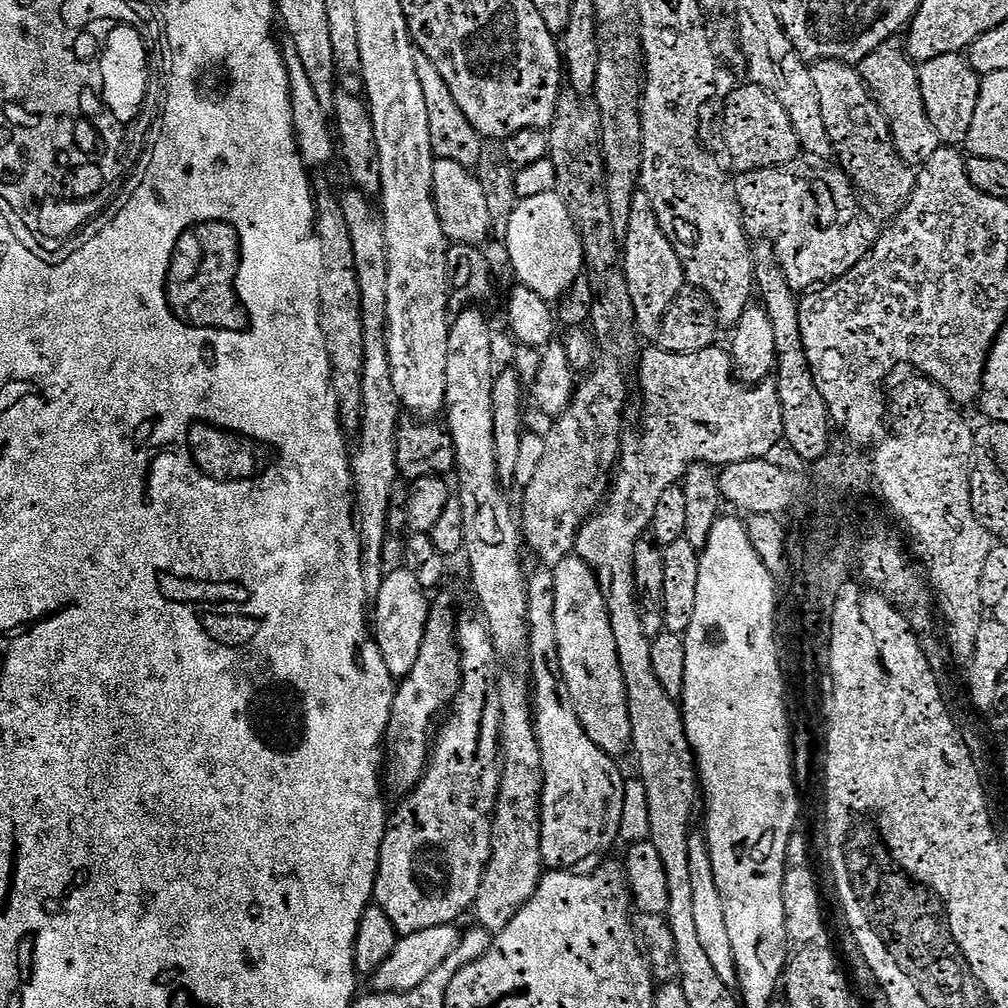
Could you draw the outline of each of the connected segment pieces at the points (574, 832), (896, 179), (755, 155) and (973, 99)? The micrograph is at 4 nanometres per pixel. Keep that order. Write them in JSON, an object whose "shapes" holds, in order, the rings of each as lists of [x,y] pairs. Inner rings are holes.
{"shapes":[[[[582,724],[576,728],[572,744],[576,744],[576,752],[568,752],[564,760],[541,760],[540,852],[543,863],[552,870],[568,870],[591,856],[600,856],[603,848],[615,842],[624,816],[620,788],[612,781],[613,757],[600,749]]],[[[822,59],[812,64],[811,70],[814,87],[822,102],[819,123],[828,131],[829,142],[836,147],[835,159],[839,167],[865,197],[873,196],[882,207],[896,210],[907,204],[916,185],[916,172],[900,159],[892,141],[888,119],[861,78],[859,67],[845,60]]],[[[748,82],[745,85],[745,88],[729,94],[728,105],[724,108],[724,148],[733,156],[732,164],[737,168],[737,173],[757,172],[797,159],[801,155],[801,133],[794,126],[794,122],[790,122],[790,114],[786,114],[782,102],[774,99],[760,84]]],[[[947,52],[923,61],[919,65],[920,89],[930,126],[938,130],[941,141],[948,146],[960,146],[970,134],[970,122],[974,122],[974,110],[978,110],[981,73],[972,69],[967,55]]]]}

